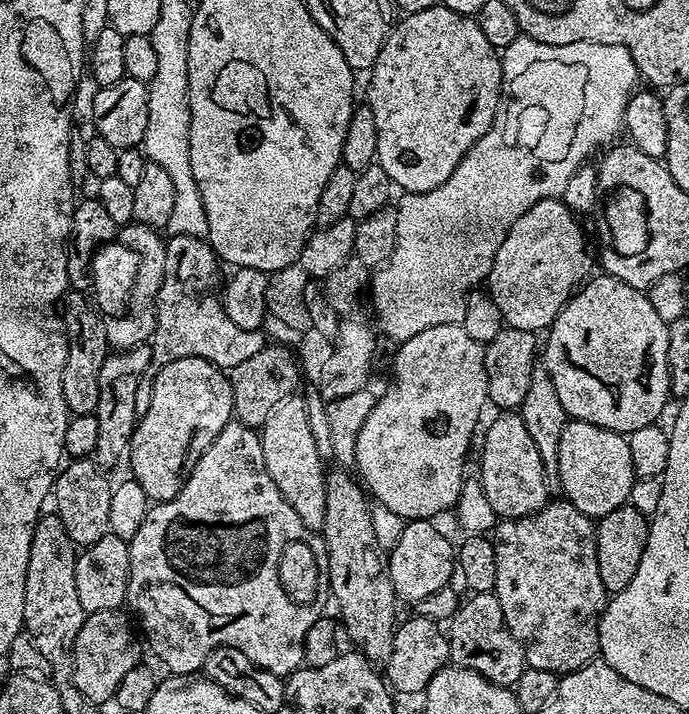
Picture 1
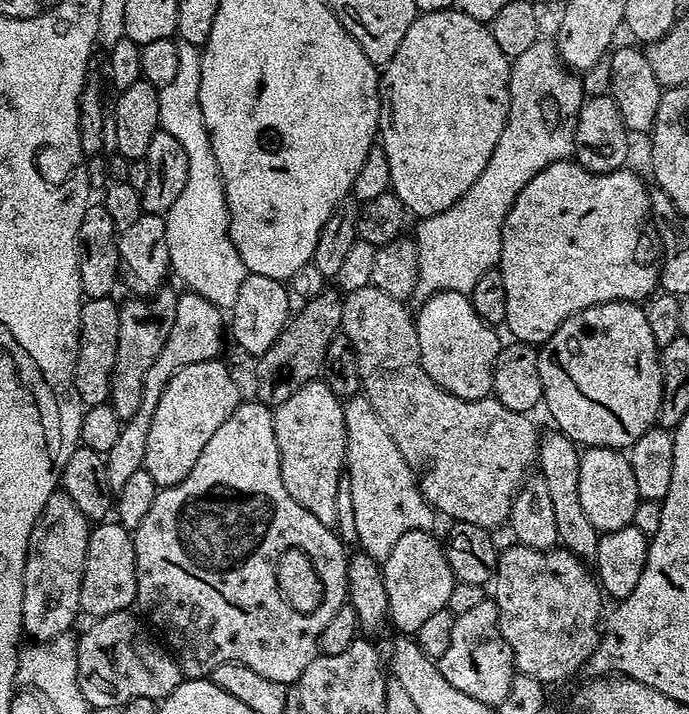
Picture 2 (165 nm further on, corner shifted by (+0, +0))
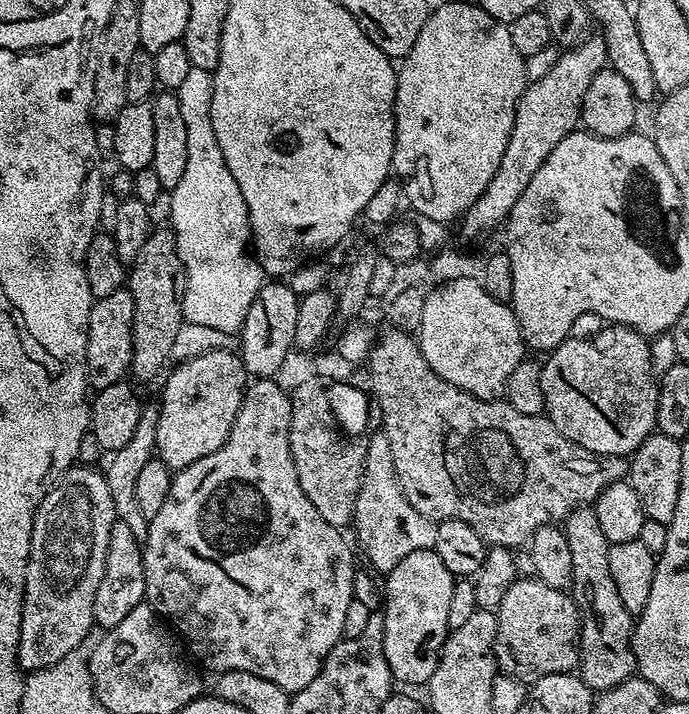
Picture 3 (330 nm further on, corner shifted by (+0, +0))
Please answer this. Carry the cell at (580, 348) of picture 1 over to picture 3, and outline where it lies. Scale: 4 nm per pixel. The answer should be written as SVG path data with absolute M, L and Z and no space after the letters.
M608 324L593 340L569 338L547 353L540 373L544 410L563 436L599 456L631 457L656 428L658 380L650 366L649 337L621 324Z

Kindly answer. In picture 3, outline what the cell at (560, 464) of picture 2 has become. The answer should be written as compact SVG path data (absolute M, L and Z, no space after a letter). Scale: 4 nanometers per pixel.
M595 507L575 508L562 522L566 542L570 546L572 561L572 586L570 595L580 611L580 663L578 675L593 693L608 692L614 686L626 682L636 672L636 655L632 645L634 617L622 606L622 598L618 598L618 586L614 586L614 577L610 575L610 544L606 534L602 534L602 525L598 522Z

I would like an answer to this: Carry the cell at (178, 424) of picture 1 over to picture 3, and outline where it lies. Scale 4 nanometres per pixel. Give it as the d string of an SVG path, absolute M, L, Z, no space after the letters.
M204 352L201 356L192 356L185 364L180 364L168 376L164 384L164 393L158 397L160 417L158 418L158 442L156 456L166 466L179 470L198 462L198 458L206 458L206 454L214 454L226 442L230 430L234 426L234 418L244 405L244 390L250 377L244 371L244 363L239 355L232 352Z

